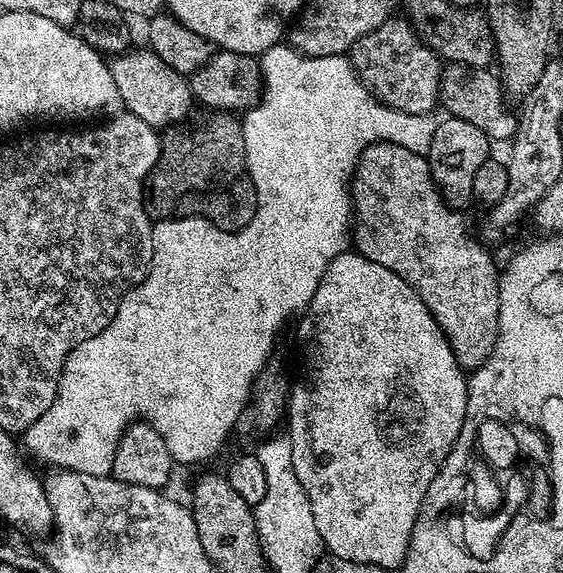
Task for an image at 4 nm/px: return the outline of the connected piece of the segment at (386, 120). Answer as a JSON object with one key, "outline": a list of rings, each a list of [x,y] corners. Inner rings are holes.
{"outline":[[[281,42],[275,44],[270,50],[266,50],[263,56],[259,57],[260,68],[262,71],[262,99],[255,106],[247,109],[242,116],[242,127],[244,130],[244,145],[246,146],[246,158],[244,163],[246,165],[246,172],[251,177],[254,190],[257,192],[257,205],[260,206],[260,216],[256,216],[256,224],[252,224],[252,228],[248,228],[248,232],[244,232],[244,236],[224,236],[222,230],[210,220],[203,218],[196,218],[192,220],[191,215],[177,217],[176,219],[157,220],[152,226],[152,264],[148,268],[146,278],[142,283],[137,284],[135,288],[131,288],[127,296],[121,300],[118,310],[114,314],[114,318],[110,322],[110,326],[106,326],[106,330],[102,330],[98,334],[94,334],[94,338],[86,338],[86,342],[82,342],[73,352],[64,360],[64,369],[60,375],[60,385],[56,391],[54,402],[50,406],[50,410],[46,410],[46,414],[42,414],[42,418],[38,418],[38,422],[34,422],[28,428],[27,432],[23,433],[22,444],[29,453],[33,452],[38,459],[44,464],[53,464],[51,467],[56,470],[63,470],[65,472],[81,472],[82,474],[94,474],[95,476],[107,476],[111,473],[112,463],[114,462],[114,454],[120,445],[120,437],[124,435],[124,431],[128,429],[130,424],[137,422],[146,422],[154,430],[158,430],[158,434],[162,434],[162,438],[166,442],[166,446],[170,450],[173,461],[177,465],[180,464],[200,464],[203,460],[208,460],[220,448],[220,443],[224,439],[229,439],[232,427],[236,425],[238,414],[242,410],[242,406],[248,404],[248,395],[250,394],[250,381],[252,373],[259,368],[261,360],[264,358],[264,353],[268,350],[268,341],[271,341],[272,331],[276,329],[276,324],[282,319],[283,315],[288,312],[294,312],[293,308],[284,308],[284,304],[302,304],[307,309],[307,304],[304,302],[304,232],[316,232],[316,276],[323,278],[324,271],[328,268],[328,264],[339,252],[345,251],[350,244],[350,181],[354,176],[354,169],[356,163],[360,160],[360,155],[364,153],[364,149],[370,144],[376,143],[378,140],[390,140],[393,144],[404,144],[406,150],[414,150],[421,154],[427,153],[430,142],[434,138],[434,130],[437,126],[435,119],[431,115],[425,114],[422,116],[415,116],[414,114],[406,114],[399,112],[393,108],[387,108],[386,105],[375,100],[368,92],[367,86],[356,77],[356,71],[352,69],[351,59],[347,55],[343,56],[303,56],[301,52],[297,52],[295,48],[289,46],[287,43]]]}

